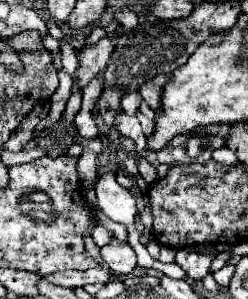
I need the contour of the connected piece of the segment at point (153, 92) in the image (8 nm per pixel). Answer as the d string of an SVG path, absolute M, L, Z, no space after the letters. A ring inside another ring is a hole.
M157 75L155 79L147 81L141 85L141 97L147 101L147 105L155 111L161 113L161 89L165 87L165 81L169 81L167 75Z

